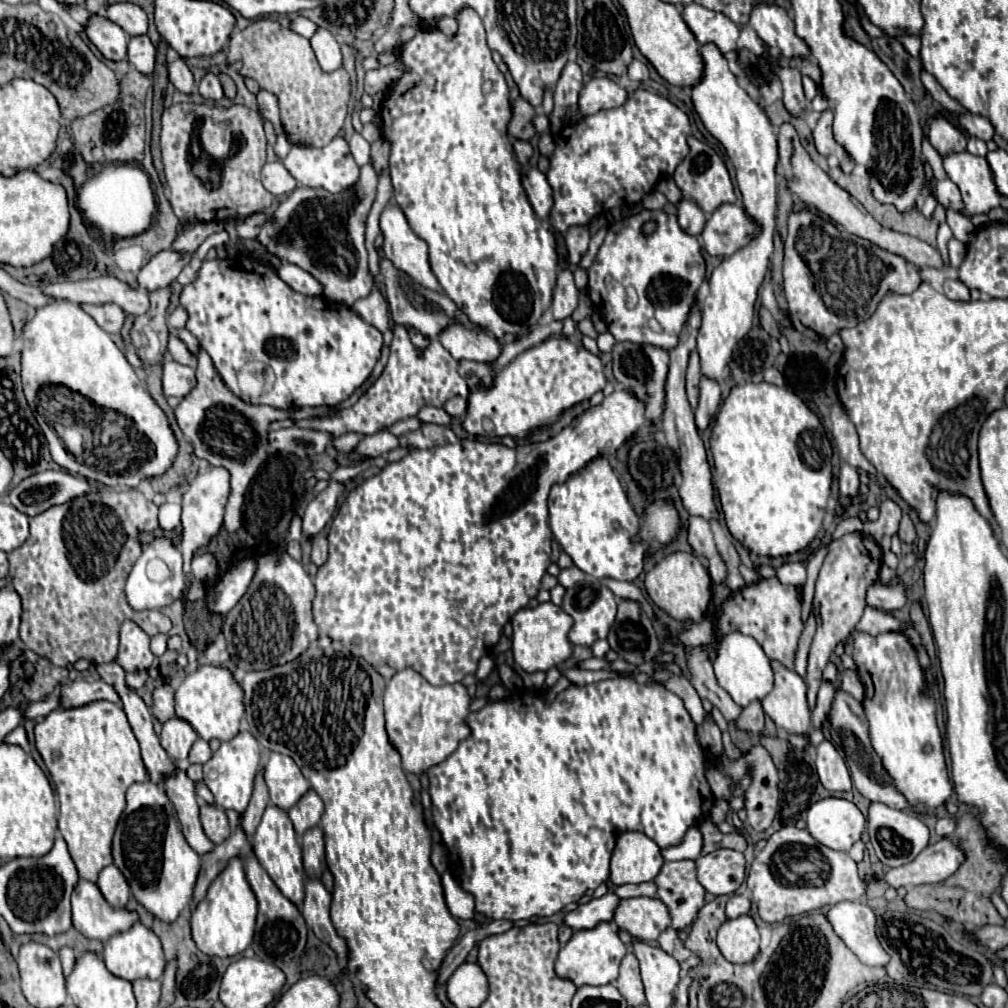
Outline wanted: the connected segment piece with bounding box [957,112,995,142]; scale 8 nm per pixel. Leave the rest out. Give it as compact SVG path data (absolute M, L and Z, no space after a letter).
M965 112L965 114L957 114L957 120L961 124L961 128L965 128L971 136L975 138L981 138L981 140L991 140L993 136L993 126L991 122L987 122L987 118L983 116L977 116L977 114L971 114L971 112Z

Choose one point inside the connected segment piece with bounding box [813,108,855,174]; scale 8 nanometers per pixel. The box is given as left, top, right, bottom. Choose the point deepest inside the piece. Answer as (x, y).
(823, 135)

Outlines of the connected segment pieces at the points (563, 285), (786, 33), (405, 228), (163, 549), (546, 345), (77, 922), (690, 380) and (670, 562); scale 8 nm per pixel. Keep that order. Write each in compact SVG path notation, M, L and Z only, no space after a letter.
M563 270L557 276L557 286L553 290L553 318L555 320L565 320L573 314L573 310L577 308L577 286L573 282L573 272L571 270Z
M757 4L751 12L749 24L763 38L767 46L779 48L785 58L799 60L809 56L809 46L805 44L803 38L795 34L793 20L787 16L783 8Z
M391 204L383 210L381 232L385 236L381 252L389 262L393 262L395 268L411 276L423 288L443 292L429 266L427 244L419 236L415 236L397 204Z
M155 538L151 544L143 548L143 554L135 562L129 578L127 578L127 600L135 610L159 610L163 606L173 604L183 596L187 586L187 576L183 572L183 556L179 546L171 538Z
M549 338L541 346L519 354L507 368L497 372L479 390L469 394L463 426L475 436L515 436L523 438L533 428L553 424L563 410L581 400L589 400L605 386L603 364L597 356L579 348L571 340Z
M79 880L71 896L73 926L87 938L105 942L113 934L129 930L139 922L139 914L127 908L113 908L101 894L99 886Z
M693 350L693 352L691 352L691 356L689 356L689 368L687 368L687 398L689 398L689 404L691 404L693 408L697 406L699 382L701 382L699 354L697 354L697 350Z
M675 552L671 556L665 556L661 562L657 562L655 568L649 570L645 576L645 590L647 590L649 598L661 610L665 610L671 618L675 618L679 622L685 622L685 620L701 622L707 612L707 606L711 602L709 572L697 560L695 554L687 554L687 552Z

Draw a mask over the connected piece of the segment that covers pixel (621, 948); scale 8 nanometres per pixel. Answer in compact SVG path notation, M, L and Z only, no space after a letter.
M601 922L595 928L573 932L571 940L559 950L559 956L555 960L555 972L557 976L571 980L575 986L609 984L617 980L619 964L625 954L627 954L627 946L621 942L619 934L613 930L609 922Z

